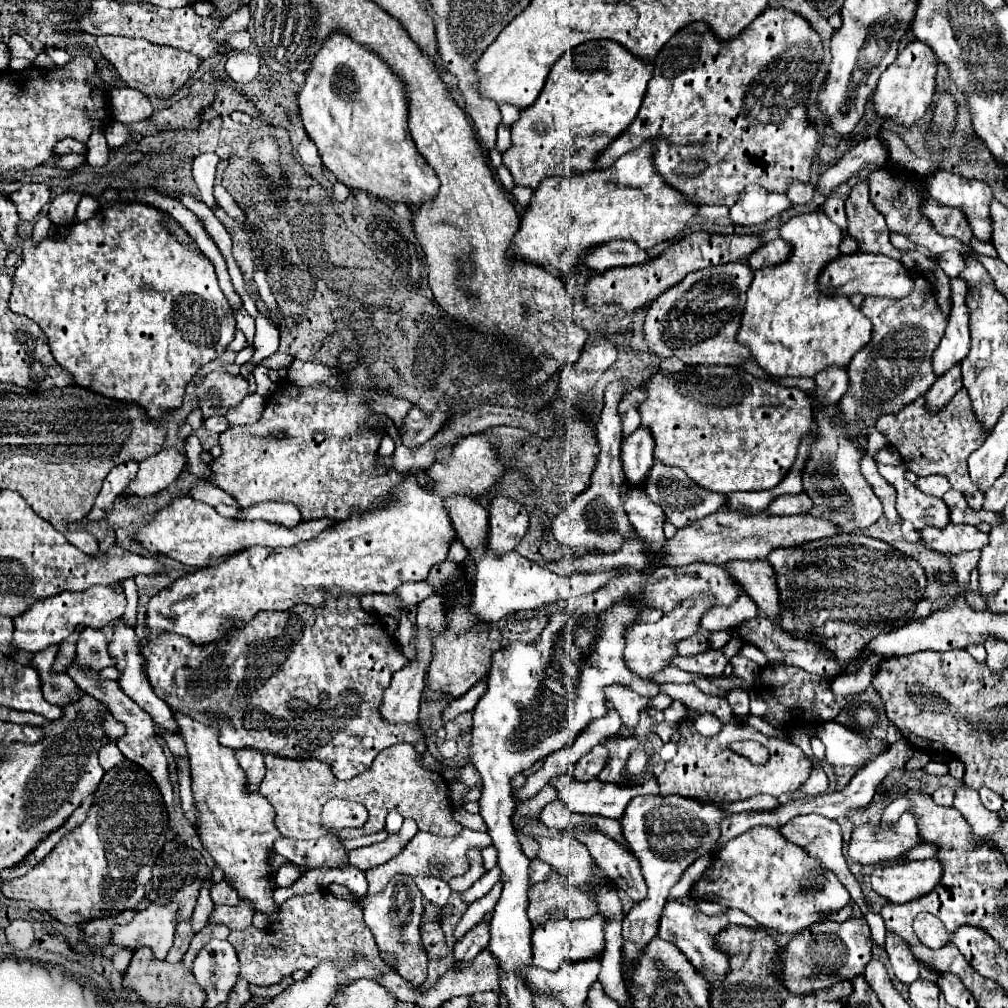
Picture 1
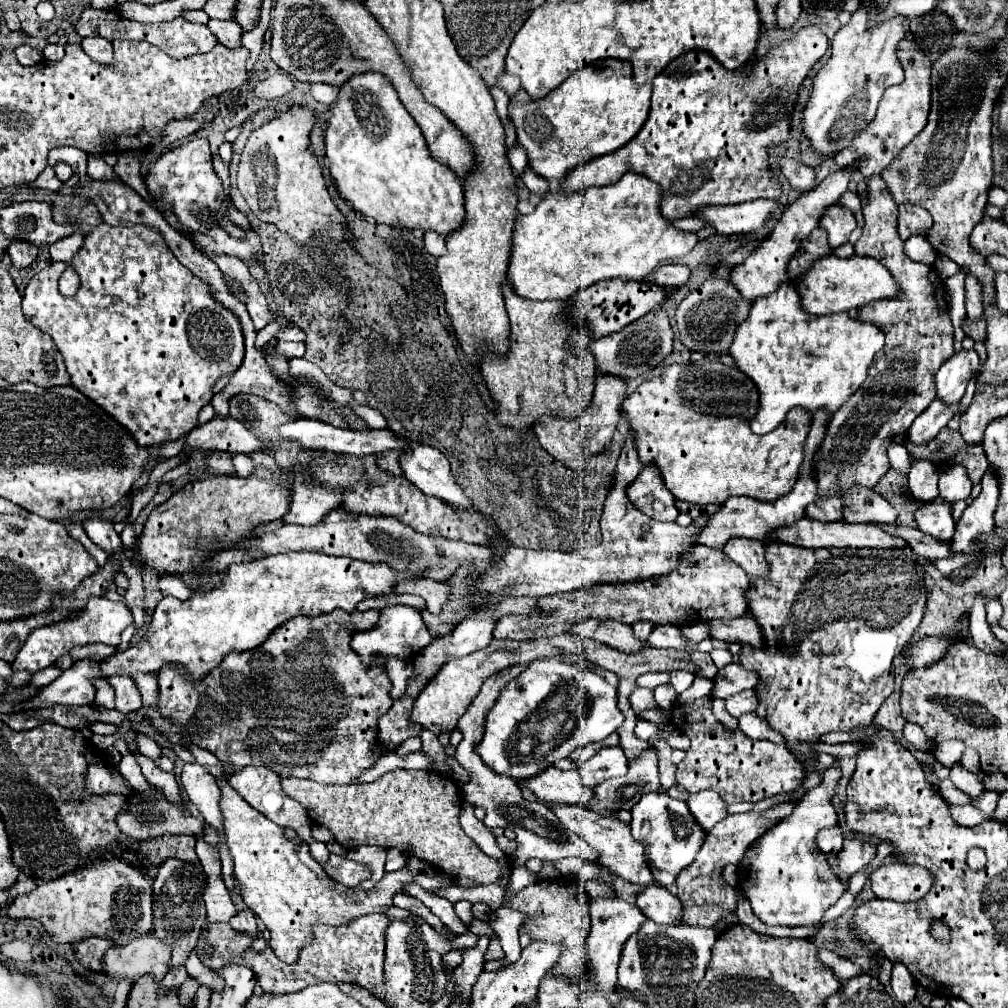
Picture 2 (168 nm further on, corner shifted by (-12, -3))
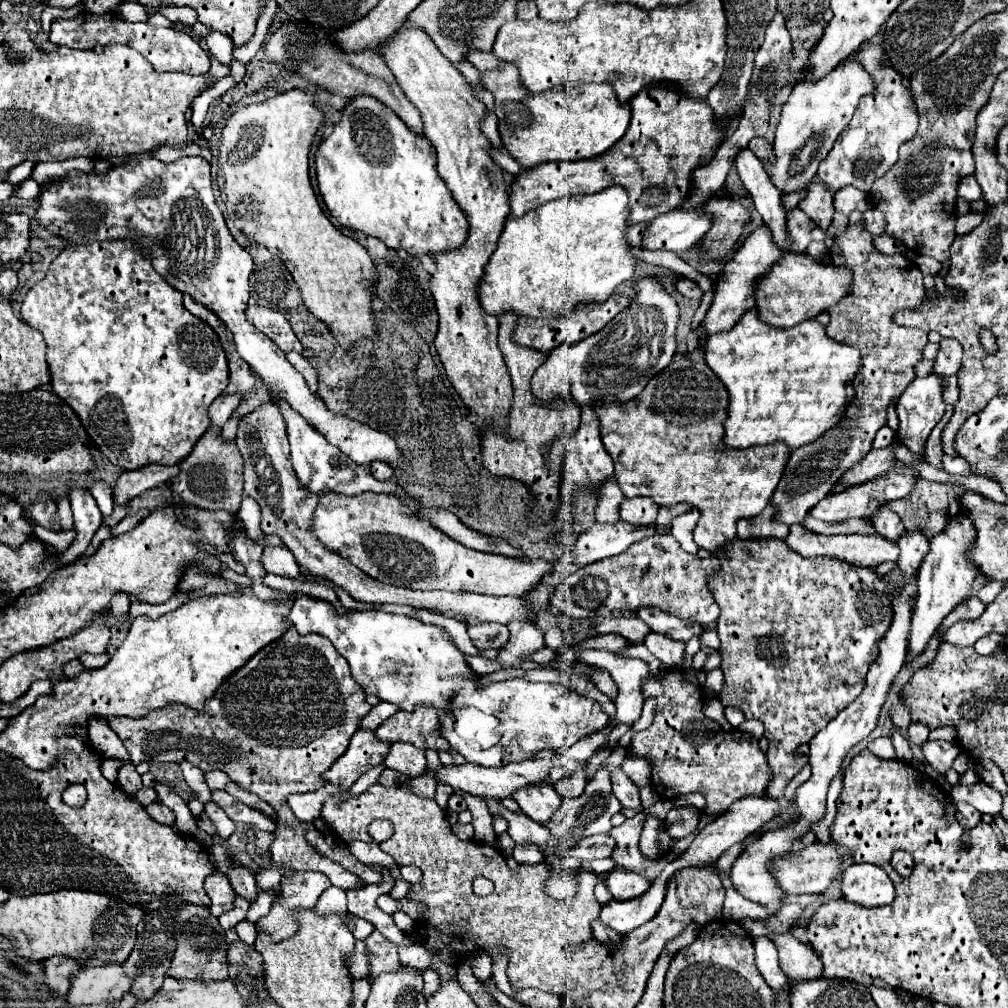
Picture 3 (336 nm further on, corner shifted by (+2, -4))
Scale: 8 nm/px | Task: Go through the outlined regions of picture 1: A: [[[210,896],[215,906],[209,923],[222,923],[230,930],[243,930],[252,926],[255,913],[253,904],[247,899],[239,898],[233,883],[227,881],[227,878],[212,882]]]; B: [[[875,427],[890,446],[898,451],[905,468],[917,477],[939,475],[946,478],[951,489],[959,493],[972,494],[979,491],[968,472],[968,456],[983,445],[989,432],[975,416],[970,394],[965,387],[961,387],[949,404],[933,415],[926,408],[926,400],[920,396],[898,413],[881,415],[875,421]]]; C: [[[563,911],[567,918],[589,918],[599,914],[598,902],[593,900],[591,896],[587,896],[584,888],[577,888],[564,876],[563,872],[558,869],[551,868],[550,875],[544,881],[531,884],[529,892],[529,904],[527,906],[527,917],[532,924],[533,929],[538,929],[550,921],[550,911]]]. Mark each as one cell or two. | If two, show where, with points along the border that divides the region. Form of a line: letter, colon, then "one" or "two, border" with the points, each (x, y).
A: two, border (239, 898), (237, 903), (233, 905), (215, 904)
B: one
C: one

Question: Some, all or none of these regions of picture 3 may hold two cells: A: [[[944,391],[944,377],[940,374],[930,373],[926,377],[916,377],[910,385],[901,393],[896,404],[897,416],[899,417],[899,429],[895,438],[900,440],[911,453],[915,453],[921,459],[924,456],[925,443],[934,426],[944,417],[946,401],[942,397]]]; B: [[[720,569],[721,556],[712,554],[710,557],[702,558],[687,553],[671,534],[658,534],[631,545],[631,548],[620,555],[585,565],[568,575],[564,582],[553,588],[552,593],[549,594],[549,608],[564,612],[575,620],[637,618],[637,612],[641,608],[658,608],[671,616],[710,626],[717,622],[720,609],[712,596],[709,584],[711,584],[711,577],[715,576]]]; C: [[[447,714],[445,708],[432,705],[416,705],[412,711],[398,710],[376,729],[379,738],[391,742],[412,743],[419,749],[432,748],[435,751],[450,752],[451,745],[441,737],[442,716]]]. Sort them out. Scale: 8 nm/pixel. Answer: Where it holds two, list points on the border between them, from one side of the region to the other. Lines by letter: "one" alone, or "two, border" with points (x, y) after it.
A: one
B: one
C: one

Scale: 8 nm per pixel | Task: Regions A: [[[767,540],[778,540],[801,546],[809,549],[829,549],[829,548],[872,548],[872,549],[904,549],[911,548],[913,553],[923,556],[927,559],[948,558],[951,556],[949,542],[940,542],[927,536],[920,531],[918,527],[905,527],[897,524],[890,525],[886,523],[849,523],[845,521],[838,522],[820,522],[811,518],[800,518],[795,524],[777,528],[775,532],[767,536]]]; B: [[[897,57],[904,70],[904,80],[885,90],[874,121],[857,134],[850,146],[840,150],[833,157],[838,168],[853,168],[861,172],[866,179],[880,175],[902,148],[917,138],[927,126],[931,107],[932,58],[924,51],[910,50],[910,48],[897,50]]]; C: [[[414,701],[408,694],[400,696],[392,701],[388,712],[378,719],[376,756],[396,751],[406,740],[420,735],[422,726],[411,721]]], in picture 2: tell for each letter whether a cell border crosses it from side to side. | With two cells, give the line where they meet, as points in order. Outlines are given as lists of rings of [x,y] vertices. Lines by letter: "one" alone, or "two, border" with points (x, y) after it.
A: two, border (877, 526), (891, 535), (900, 537), (907, 546)
B: one
C: one

